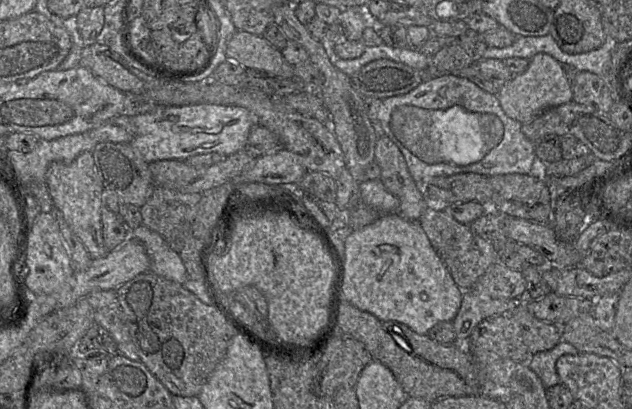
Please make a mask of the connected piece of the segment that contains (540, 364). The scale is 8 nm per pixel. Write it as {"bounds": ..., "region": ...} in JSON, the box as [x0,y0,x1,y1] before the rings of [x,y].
{"bounds":[527,340,578,389],"region":[[[561,340],[552,349],[531,355],[527,365],[539,377],[544,387],[548,389],[560,383],[556,371],[556,361],[559,357],[578,353],[578,350],[572,344]]]}

